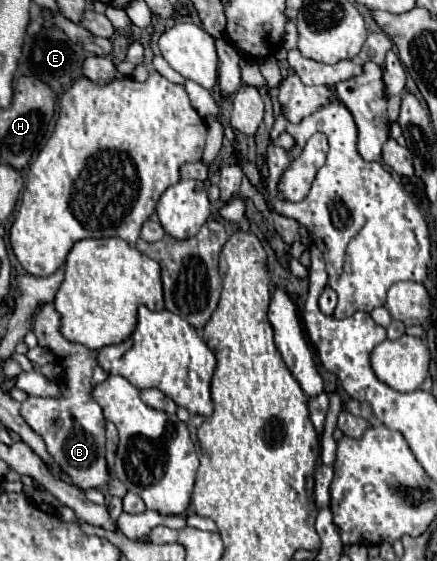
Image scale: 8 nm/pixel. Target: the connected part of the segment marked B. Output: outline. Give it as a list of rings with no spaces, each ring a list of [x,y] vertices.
[[[48,303],[36,313],[34,317],[34,333],[38,337],[40,347],[52,349],[62,361],[66,361],[66,375],[60,379],[62,385],[62,397],[60,399],[42,399],[42,397],[28,397],[22,403],[22,417],[30,425],[32,431],[36,431],[44,443],[52,459],[62,467],[62,471],[72,479],[76,487],[82,491],[88,491],[92,487],[104,487],[108,483],[108,467],[104,457],[104,415],[100,405],[88,397],[88,389],[92,389],[94,383],[104,381],[108,377],[104,369],[100,369],[96,361],[96,351],[86,349],[84,345],[70,343],[60,333],[60,315],[56,313],[54,305]]]

